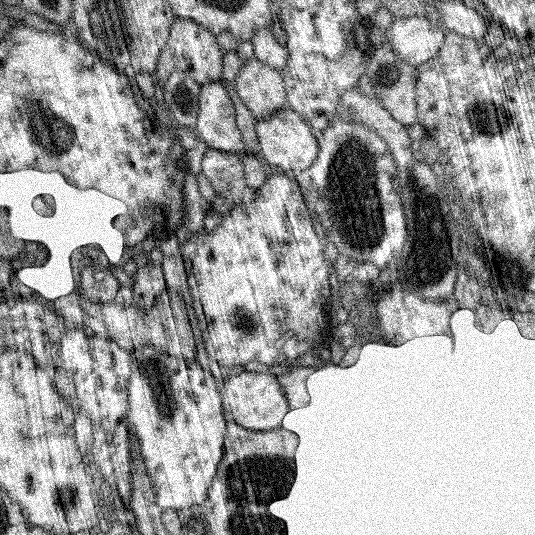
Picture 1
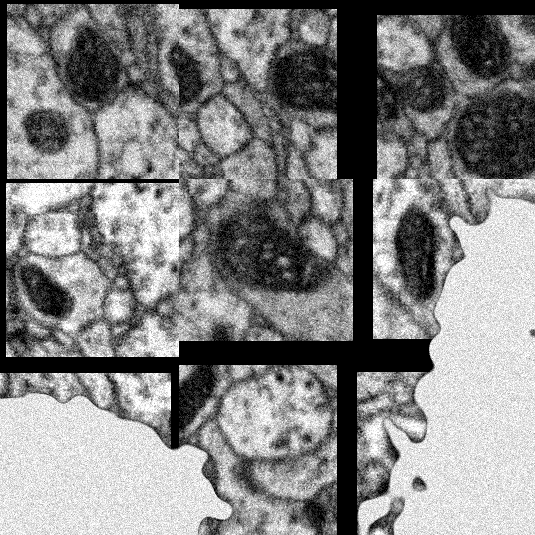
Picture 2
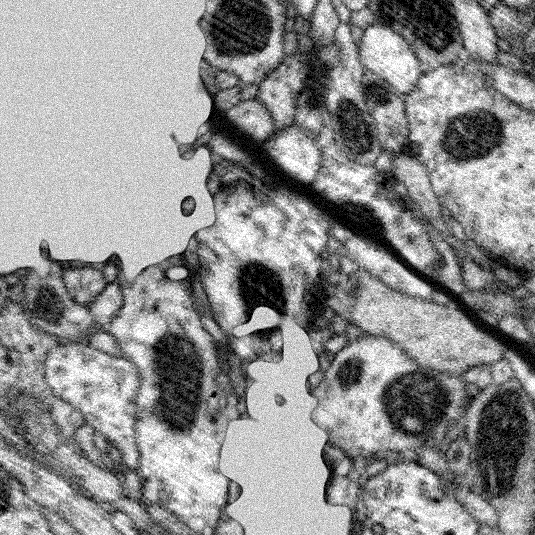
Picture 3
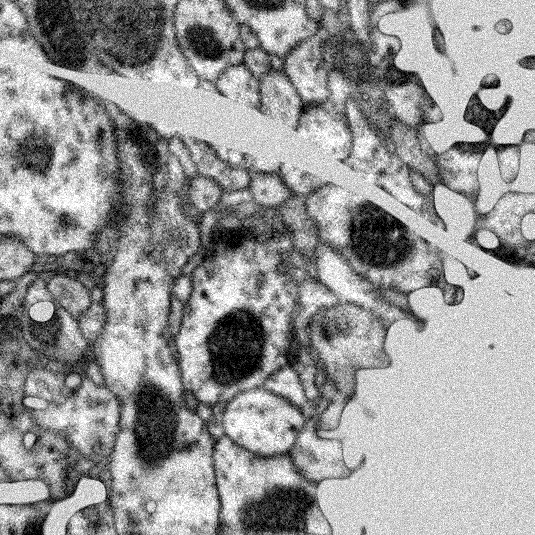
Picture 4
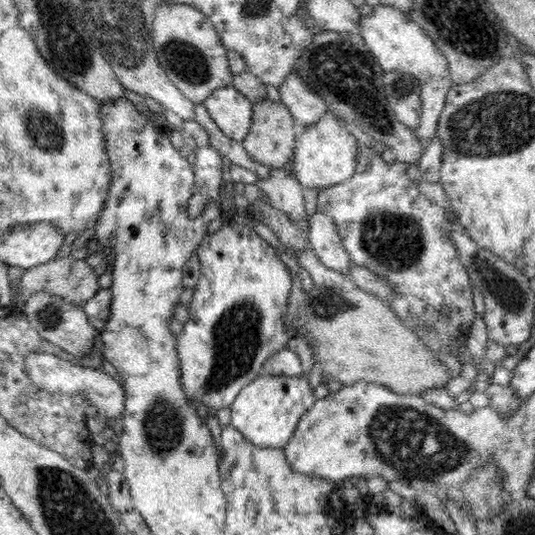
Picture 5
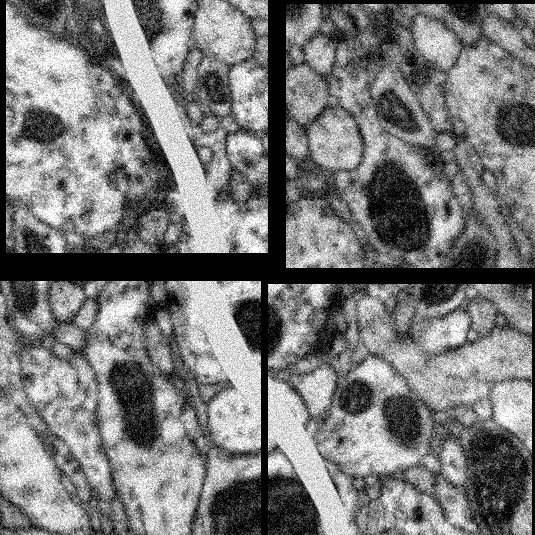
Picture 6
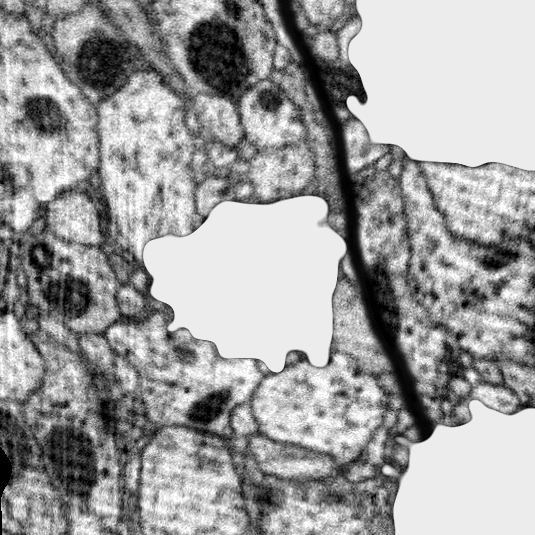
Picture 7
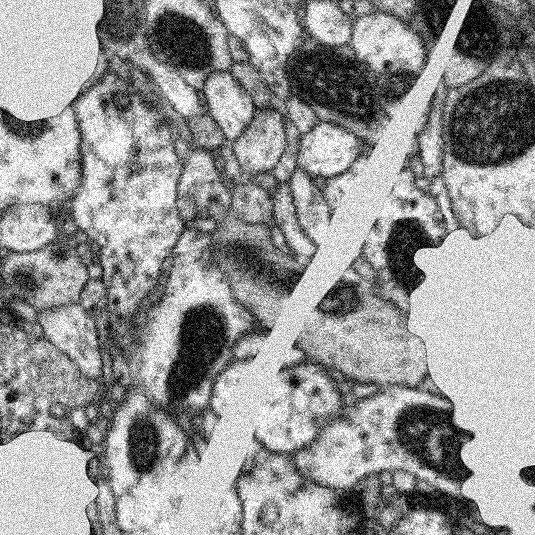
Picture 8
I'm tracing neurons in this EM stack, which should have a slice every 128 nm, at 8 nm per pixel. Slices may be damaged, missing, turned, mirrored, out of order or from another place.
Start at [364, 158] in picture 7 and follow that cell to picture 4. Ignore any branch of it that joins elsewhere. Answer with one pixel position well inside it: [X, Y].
[325, 137]

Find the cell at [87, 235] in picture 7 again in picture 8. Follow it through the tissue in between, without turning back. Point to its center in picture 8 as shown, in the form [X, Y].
[28, 227]

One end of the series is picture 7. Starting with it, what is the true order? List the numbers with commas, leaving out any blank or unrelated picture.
7, 2, 8, 5, 4, 3, 6, 1

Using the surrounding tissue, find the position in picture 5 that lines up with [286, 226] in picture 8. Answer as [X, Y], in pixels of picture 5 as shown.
[297, 235]

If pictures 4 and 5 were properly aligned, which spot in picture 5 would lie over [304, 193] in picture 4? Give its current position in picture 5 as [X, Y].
[305, 185]

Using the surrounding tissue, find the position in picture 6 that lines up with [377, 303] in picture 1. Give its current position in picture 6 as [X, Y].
[388, 310]

